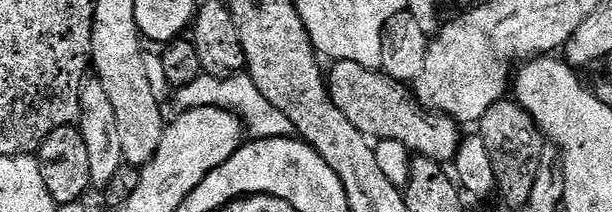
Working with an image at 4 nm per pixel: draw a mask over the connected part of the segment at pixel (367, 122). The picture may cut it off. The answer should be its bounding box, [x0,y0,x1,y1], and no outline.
[328,60,464,163]

